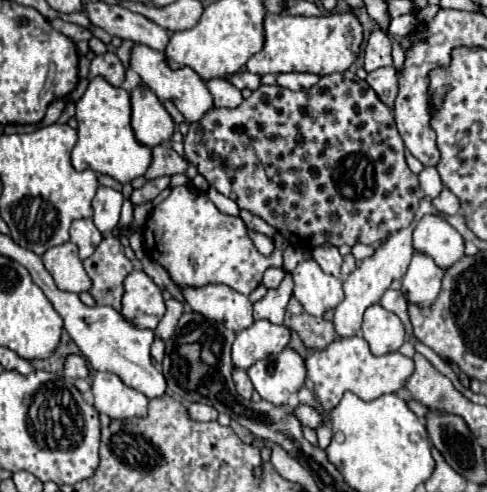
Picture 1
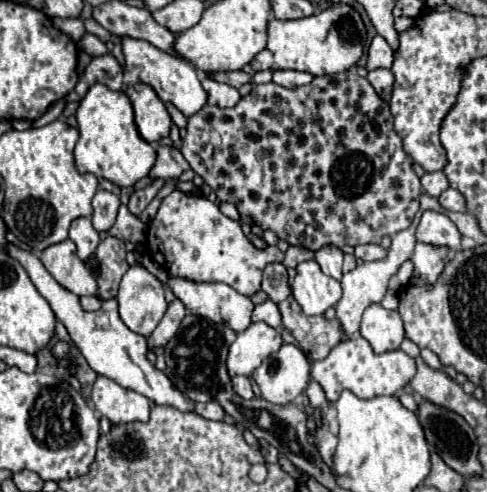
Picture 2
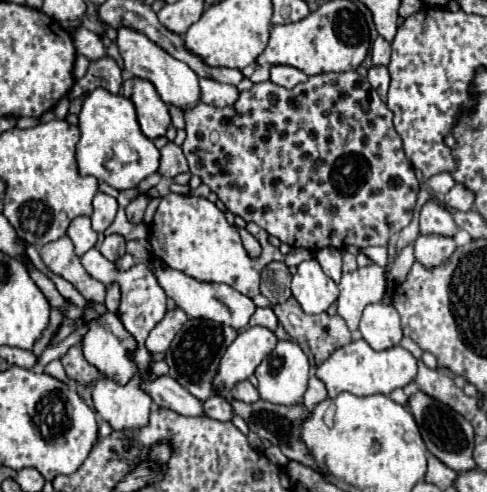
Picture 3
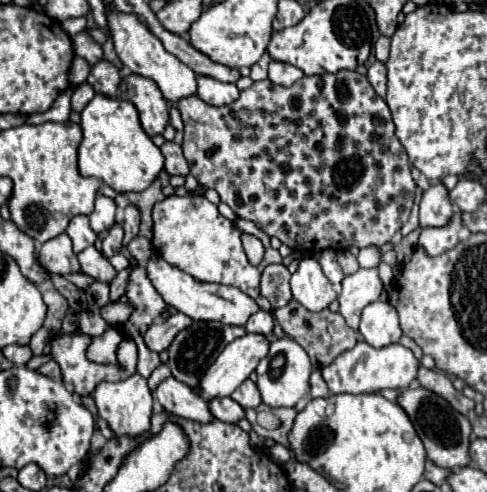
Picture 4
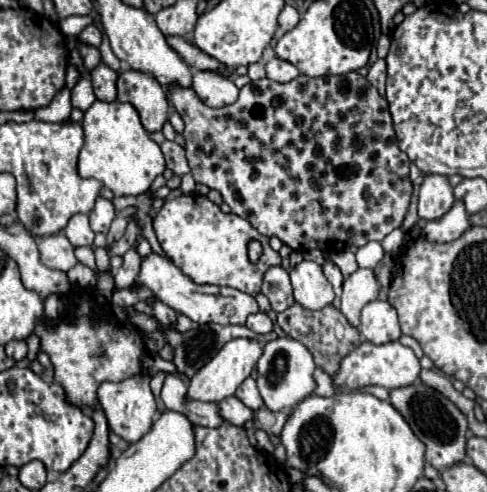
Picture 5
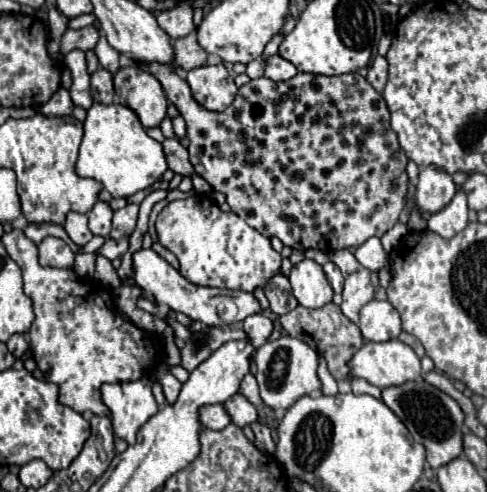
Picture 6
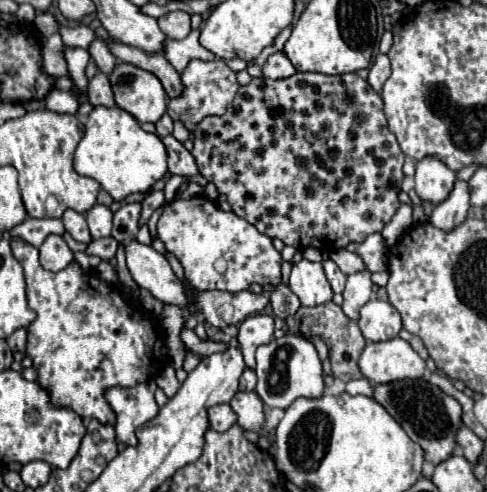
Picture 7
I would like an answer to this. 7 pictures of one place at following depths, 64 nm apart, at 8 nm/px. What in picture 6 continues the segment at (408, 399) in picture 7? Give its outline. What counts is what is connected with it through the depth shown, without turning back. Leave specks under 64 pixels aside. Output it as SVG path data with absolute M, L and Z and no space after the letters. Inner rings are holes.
M420 378L406 382L402 386L390 386L382 390L382 400L386 406L406 424L412 438L416 442L422 442L426 448L426 462L436 470L454 458L458 458L464 450L462 438L464 438L464 412L460 406L442 390L430 386L428 382Z

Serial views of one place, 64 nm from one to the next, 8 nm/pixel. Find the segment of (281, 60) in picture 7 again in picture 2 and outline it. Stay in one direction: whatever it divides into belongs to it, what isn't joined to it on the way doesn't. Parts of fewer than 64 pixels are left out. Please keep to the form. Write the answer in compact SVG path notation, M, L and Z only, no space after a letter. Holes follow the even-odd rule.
M276 70L274 72L274 82L284 86L284 88L298 88L298 86L306 86L314 80L312 74L308 72L298 72L298 70Z

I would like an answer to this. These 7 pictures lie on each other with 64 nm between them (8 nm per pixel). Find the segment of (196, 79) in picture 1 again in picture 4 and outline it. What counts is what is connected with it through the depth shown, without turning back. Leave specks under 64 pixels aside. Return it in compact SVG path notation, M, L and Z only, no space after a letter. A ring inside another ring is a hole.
M110 12L108 14L108 24L110 24L116 54L122 60L122 64L128 66L134 74L154 80L168 102L176 104L178 100L196 94L196 74L184 62L180 62L176 56L166 52L162 42L154 34L150 34L146 24L140 22L138 16Z

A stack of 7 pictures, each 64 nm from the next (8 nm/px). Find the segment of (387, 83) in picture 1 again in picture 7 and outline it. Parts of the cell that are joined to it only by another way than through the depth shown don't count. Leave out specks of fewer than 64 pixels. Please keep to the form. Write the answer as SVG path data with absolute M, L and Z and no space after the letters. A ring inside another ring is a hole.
M378 54L374 58L374 64L370 68L370 76L368 76L368 84L376 90L376 92L382 92L382 86L384 82L388 80L390 76L390 62L388 62L388 56L386 54Z

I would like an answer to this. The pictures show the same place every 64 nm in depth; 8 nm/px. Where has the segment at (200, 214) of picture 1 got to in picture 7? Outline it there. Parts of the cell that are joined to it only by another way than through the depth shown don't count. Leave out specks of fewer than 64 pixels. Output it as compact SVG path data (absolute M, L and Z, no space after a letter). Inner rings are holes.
M194 196L190 200L174 200L170 202L160 220L158 220L158 238L164 242L166 250L172 252L180 264L184 266L184 278L194 290L226 290L226 292L242 292L248 290L252 284L278 284L280 282L280 264L282 256L272 246L272 240L260 234L252 224L244 218L236 216L234 212L224 212L208 200L206 196Z

